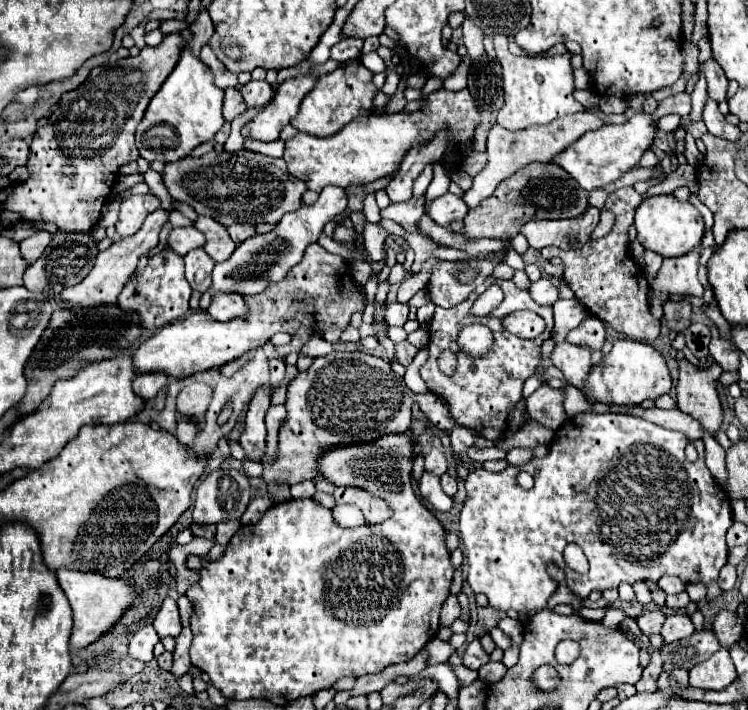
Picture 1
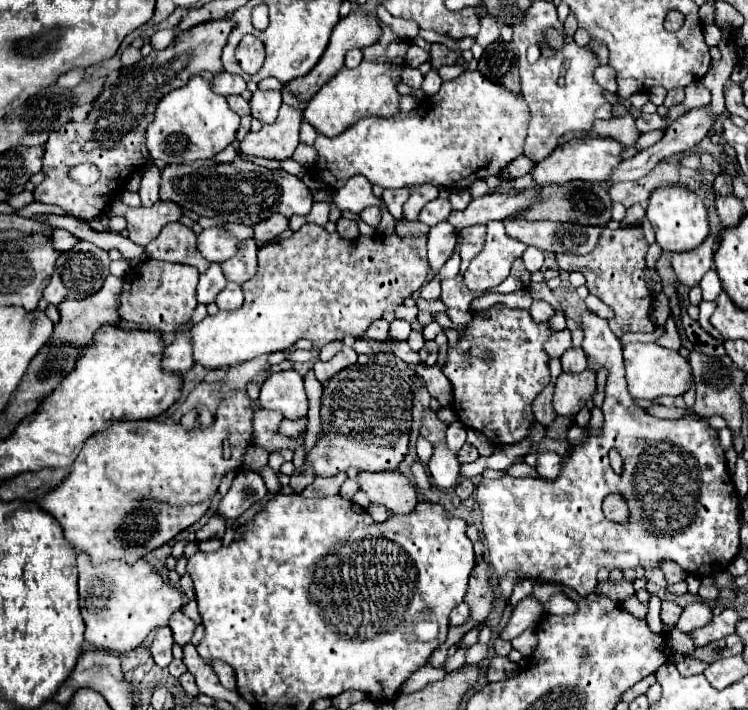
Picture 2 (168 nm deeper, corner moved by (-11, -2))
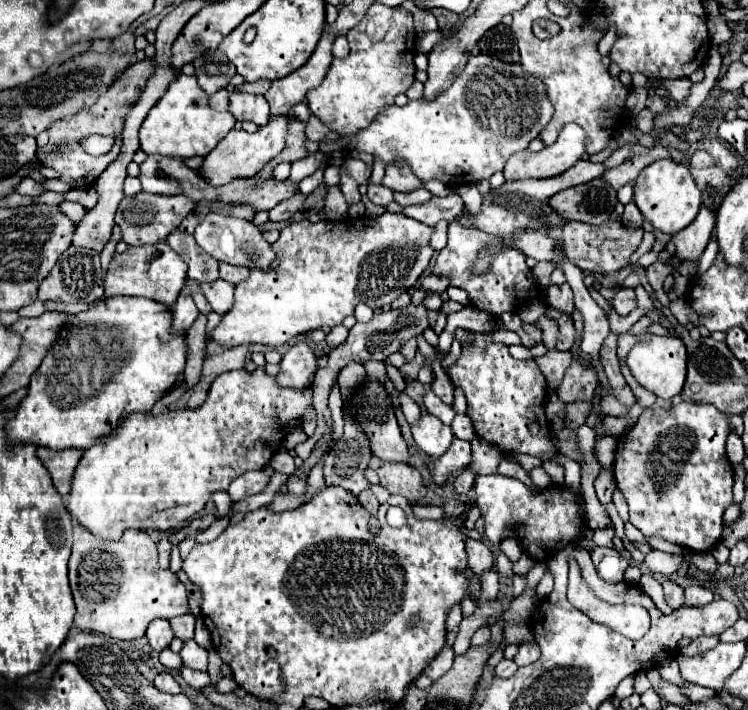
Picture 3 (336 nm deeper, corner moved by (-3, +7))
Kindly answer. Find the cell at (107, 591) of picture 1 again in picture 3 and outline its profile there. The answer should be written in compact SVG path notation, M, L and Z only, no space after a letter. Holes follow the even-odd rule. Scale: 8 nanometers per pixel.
M74 525L74 545L68 565L76 603L74 623L82 631L104 633L114 639L144 637L150 621L188 613L188 591L176 573L158 565L156 543L146 531L128 529L118 541L98 539L84 525Z

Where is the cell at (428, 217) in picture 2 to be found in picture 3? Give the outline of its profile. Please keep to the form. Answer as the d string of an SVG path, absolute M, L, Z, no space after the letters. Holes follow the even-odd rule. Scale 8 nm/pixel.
M412 189L408 193L394 193L394 201L398 201L402 207L406 205L418 205L422 201L428 201L432 195L426 189Z

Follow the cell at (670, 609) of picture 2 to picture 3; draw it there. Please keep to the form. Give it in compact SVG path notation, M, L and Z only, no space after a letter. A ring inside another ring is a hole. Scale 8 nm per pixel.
M662 579L660 583L662 583L662 587L664 587L664 595L666 595L668 605L670 605L672 609L678 609L678 607L684 603L684 589L682 589L678 583L674 583L672 579Z

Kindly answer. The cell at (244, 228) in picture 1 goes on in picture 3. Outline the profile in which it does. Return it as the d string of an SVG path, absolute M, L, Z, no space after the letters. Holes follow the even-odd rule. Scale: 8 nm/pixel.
M298 191L296 197L290 197L288 201L282 201L282 203L278 203L274 209L268 211L270 221L288 221L296 211L300 211L300 207L304 205L304 201L306 201L306 195L302 195L302 193Z

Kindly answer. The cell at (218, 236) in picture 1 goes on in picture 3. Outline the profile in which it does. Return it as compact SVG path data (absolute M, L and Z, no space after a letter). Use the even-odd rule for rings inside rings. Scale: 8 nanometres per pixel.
M220 263L220 277L232 285L238 285L240 281L246 281L248 279L248 269L236 269L228 263Z

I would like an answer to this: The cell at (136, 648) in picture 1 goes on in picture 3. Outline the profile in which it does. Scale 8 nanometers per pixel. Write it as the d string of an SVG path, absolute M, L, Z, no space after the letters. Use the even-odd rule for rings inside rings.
M152 621L152 625L148 627L148 643L152 645L152 649L156 651L162 651L164 647L168 647L174 639L174 633L172 633L172 627L170 627L170 621Z

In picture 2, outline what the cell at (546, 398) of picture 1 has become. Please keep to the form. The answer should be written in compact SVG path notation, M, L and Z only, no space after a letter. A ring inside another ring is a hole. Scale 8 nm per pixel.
M586 368L580 374L560 374L556 388L554 388L554 400L552 406L558 416L574 418L578 410L582 408L584 400L590 398L596 390L596 374Z

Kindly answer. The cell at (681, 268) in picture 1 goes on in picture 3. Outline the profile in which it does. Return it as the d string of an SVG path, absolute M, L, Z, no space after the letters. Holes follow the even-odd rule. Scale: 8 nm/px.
M702 205L696 219L688 227L684 227L684 231L672 235L672 243L676 245L676 255L682 261L694 261L702 255L702 251L710 241L714 221L716 221L714 211Z

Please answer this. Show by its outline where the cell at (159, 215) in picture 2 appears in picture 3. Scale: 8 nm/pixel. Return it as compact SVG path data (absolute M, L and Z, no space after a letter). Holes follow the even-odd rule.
M140 193L136 197L124 197L116 211L116 225L122 229L122 241L128 245L154 245L164 241L172 231L178 229L182 219L196 211L196 205L184 195L148 195Z

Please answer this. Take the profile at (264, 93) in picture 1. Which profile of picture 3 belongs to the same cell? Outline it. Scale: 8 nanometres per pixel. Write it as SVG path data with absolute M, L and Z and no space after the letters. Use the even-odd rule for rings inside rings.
M232 93L228 111L236 117L236 121L252 121L256 125L266 125L270 121L270 107L262 95L250 93Z

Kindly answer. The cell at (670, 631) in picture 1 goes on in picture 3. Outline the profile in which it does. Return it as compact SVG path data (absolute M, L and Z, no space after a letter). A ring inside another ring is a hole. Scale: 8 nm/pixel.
M690 585L686 587L686 599L684 599L684 605L694 605L694 607L700 607L700 605L706 605L714 599L714 593L704 587L704 585Z

